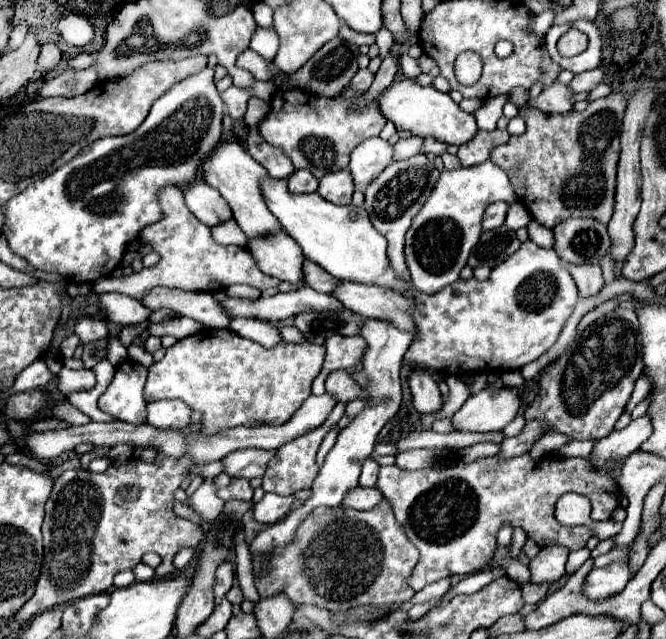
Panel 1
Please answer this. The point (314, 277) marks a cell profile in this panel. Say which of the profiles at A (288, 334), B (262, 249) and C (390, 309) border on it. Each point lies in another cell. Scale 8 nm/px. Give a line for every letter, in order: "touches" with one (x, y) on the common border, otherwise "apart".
A: apart
B: touches (301, 273)
C: touches (335, 287)

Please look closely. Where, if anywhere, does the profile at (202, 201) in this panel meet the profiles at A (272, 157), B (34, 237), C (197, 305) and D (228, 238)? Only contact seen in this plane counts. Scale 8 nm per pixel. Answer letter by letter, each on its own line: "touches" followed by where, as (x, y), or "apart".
A: apart
B: touches (189, 183)
C: apart
D: touches (221, 222)

